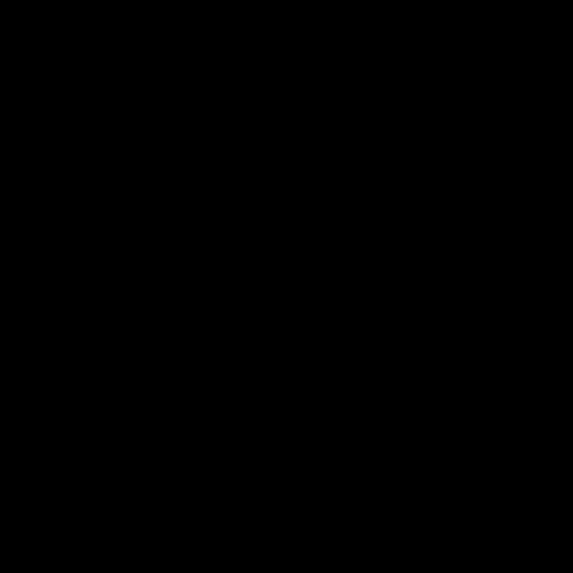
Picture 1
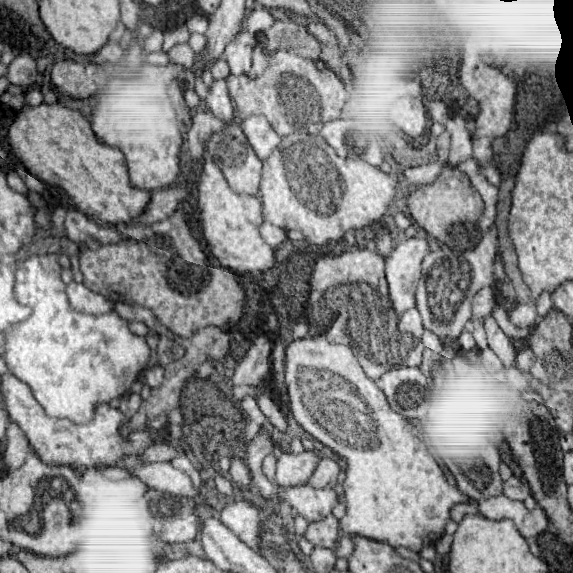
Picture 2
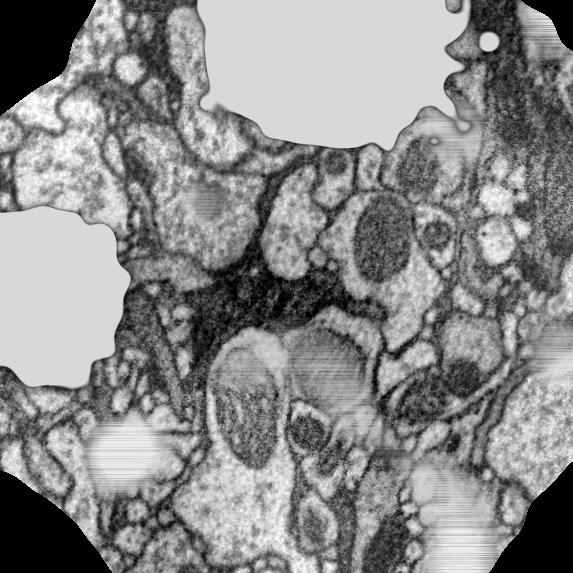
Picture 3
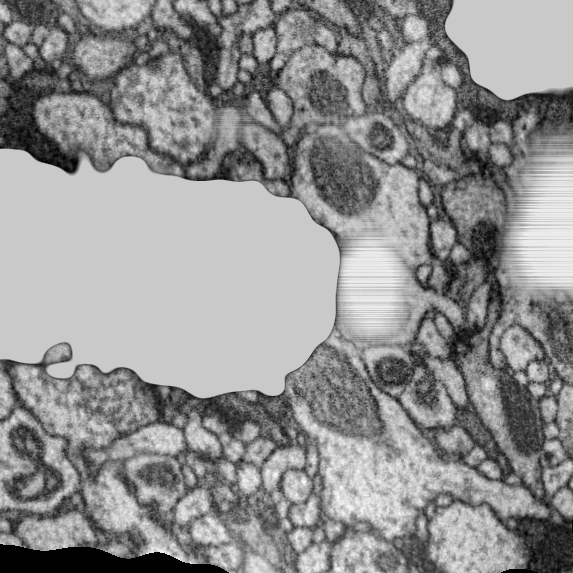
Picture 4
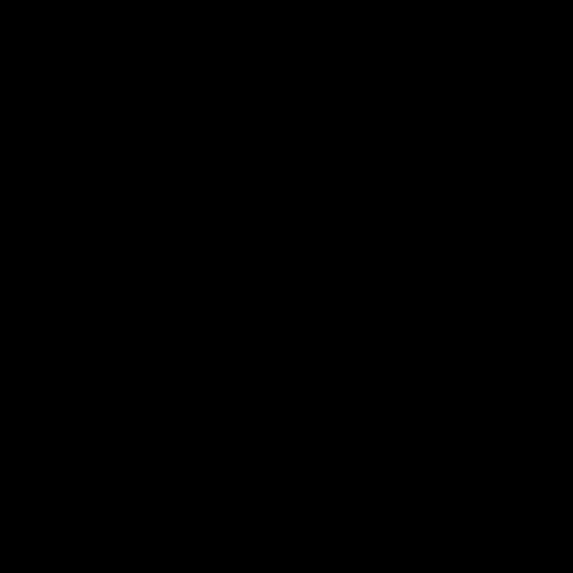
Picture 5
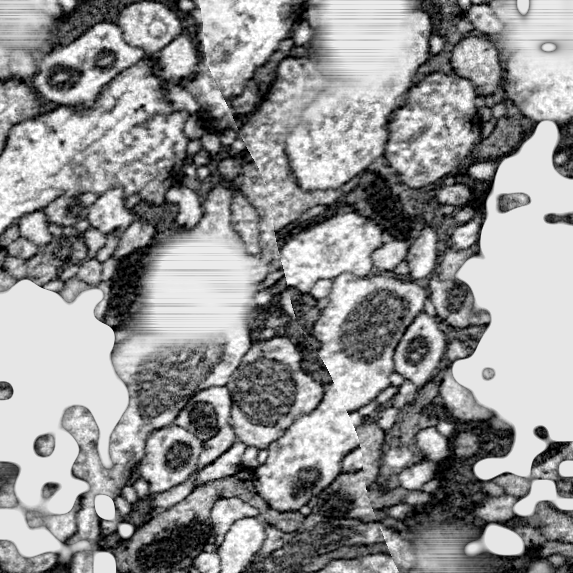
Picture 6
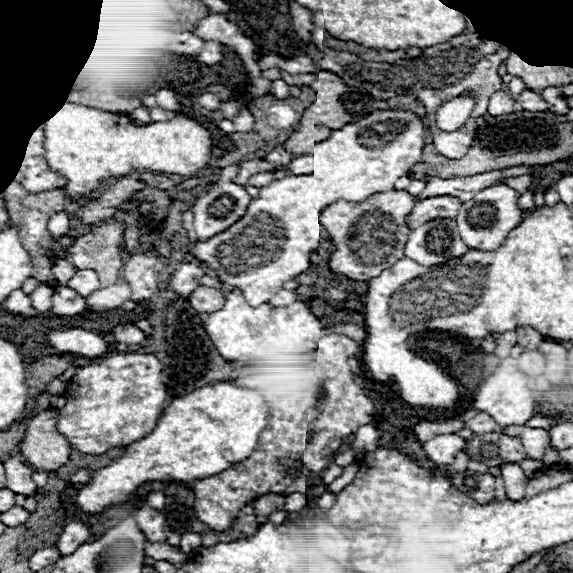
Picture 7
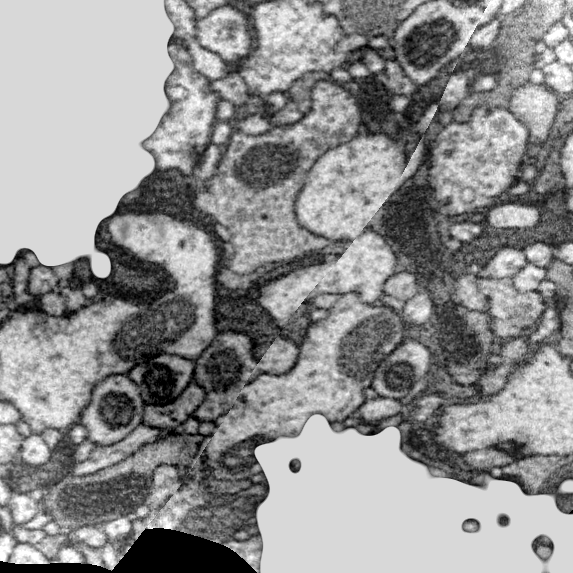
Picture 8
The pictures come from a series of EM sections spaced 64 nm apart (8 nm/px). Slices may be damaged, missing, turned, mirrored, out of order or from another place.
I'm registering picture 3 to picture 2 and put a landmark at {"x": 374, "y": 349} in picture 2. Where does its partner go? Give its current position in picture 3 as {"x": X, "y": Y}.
{"x": 309, "y": 374}

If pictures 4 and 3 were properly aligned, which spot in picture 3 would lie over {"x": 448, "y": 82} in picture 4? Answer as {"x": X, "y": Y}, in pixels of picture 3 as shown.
{"x": 522, "y": 232}

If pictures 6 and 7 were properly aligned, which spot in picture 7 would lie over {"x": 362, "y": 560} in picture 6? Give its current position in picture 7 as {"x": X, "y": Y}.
{"x": 353, "y": 42}

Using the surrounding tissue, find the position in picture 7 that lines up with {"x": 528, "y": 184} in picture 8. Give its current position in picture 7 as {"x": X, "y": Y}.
{"x": 66, "y": 374}

